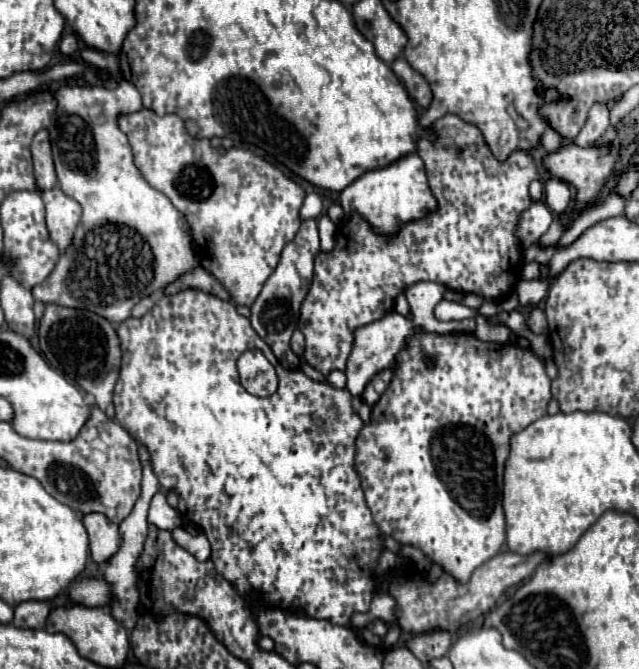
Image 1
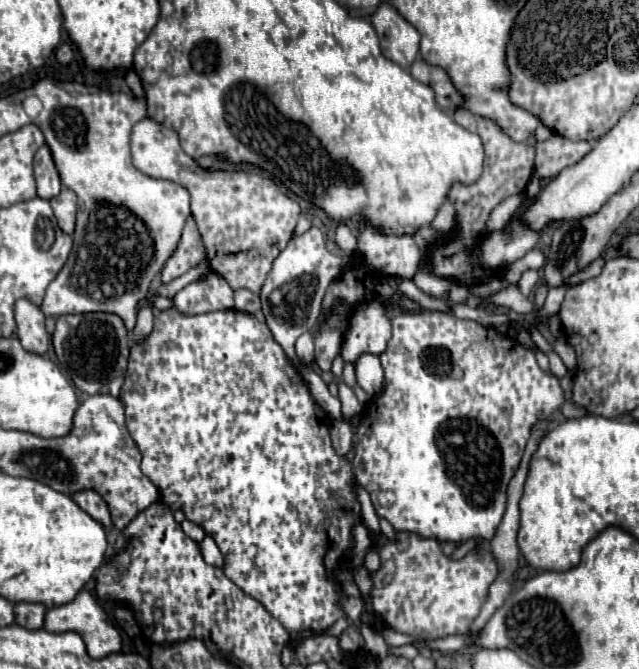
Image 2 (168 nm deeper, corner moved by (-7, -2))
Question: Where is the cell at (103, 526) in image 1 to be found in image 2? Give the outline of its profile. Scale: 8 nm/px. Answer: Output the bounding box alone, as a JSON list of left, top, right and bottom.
[71,489,111,529]

